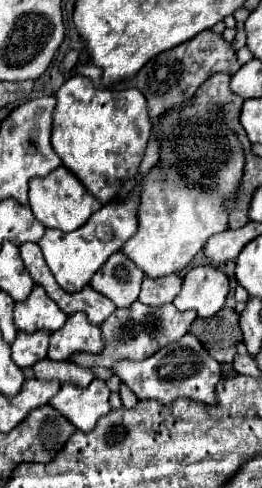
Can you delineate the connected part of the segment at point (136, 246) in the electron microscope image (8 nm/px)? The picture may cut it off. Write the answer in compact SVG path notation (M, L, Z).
M231 138L231 158L227 166L217 174L219 190L197 190L187 188L179 172L155 170L145 176L141 182L141 204L139 204L139 230L133 238L127 240L123 252L151 278L161 278L183 270L193 256L203 248L209 236L223 232L227 228L227 212L223 200L235 192L235 186L241 180L243 170L243 150L235 138Z

